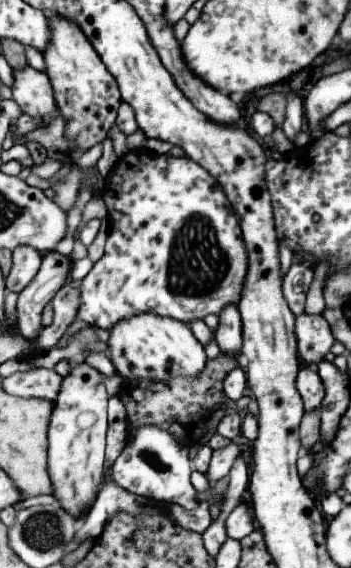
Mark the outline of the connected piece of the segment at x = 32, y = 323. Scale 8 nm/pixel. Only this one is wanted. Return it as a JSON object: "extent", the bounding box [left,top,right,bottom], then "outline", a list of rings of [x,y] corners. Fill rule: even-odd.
{"extent":[16,250,73,341],"outline":[[[51,250],[42,256],[42,262],[37,272],[37,275],[25,286],[23,291],[18,293],[18,300],[16,304],[17,325],[18,330],[23,337],[32,341],[38,336],[42,327],[42,313],[44,307],[55,297],[55,294],[65,285],[67,275],[73,269],[71,259],[62,253]]]}

